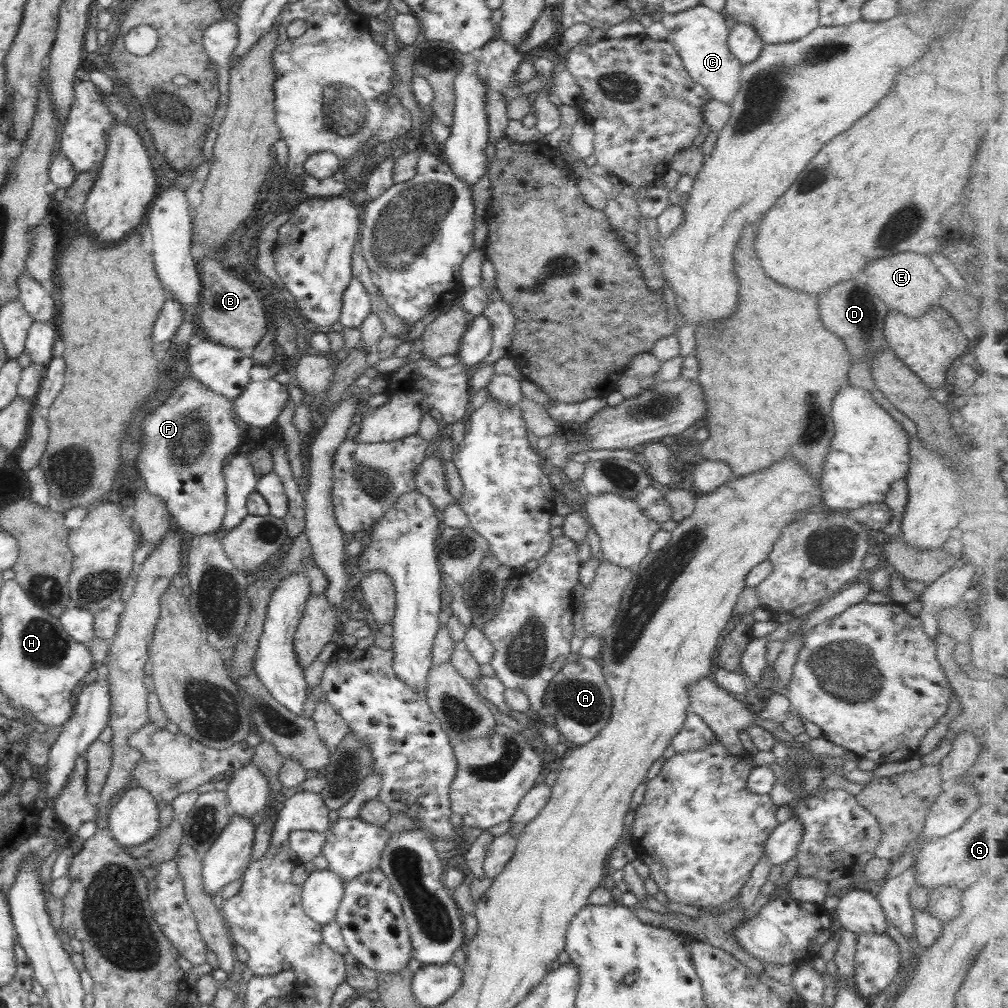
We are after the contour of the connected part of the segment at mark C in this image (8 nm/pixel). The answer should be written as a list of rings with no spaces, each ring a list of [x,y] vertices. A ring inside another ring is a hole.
[[[698,4],[682,12],[663,11],[660,22],[668,31],[665,40],[679,52],[688,74],[706,88],[712,99],[730,105],[740,88],[742,62],[728,48],[730,29],[726,27],[723,14]]]

